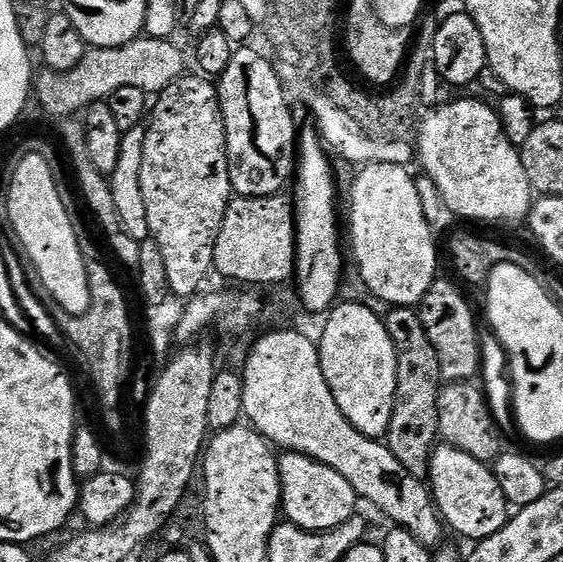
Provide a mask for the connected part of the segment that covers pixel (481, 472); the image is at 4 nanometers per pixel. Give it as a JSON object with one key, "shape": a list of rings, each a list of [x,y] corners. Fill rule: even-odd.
{"shape":[[[438,444],[429,464],[428,480],[431,482],[431,496],[442,522],[449,525],[461,537],[470,537],[476,543],[503,531],[509,522],[511,506],[497,482],[497,476],[486,462],[475,459],[454,445]]]}

